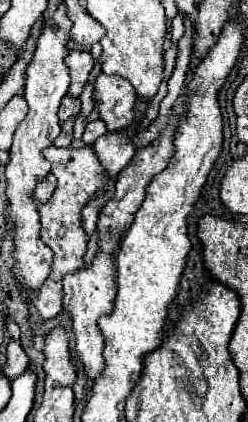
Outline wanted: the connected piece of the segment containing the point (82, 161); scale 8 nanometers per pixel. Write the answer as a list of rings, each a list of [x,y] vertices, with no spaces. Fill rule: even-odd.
[[[50,146],[46,148],[46,158],[52,164],[52,174],[56,176],[56,190],[50,196],[48,202],[38,204],[38,214],[40,214],[40,224],[42,224],[42,242],[52,248],[54,252],[54,260],[52,260],[52,268],[50,274],[44,282],[42,288],[32,290],[30,292],[30,302],[36,306],[40,318],[52,320],[62,312],[62,280],[66,274],[72,274],[74,270],[80,270],[84,266],[82,256],[86,252],[86,242],[88,236],[82,230],[80,224],[80,212],[86,204],[86,200],[98,190],[98,186],[102,184],[102,174],[104,168],[100,166],[98,158],[94,156],[94,152],[90,148],[56,148]]]

